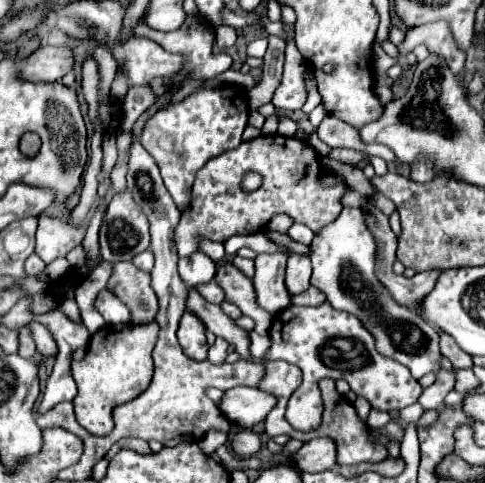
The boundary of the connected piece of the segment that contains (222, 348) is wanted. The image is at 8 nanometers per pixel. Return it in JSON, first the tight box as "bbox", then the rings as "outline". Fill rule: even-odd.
{"bbox":[208,337,228,363],"outline":[[[216,337],[216,343],[210,347],[210,351],[208,351],[208,361],[212,361],[212,363],[224,363],[224,359],[226,359],[226,353],[228,351],[228,343],[226,343],[226,339],[222,339],[222,337]]]}

